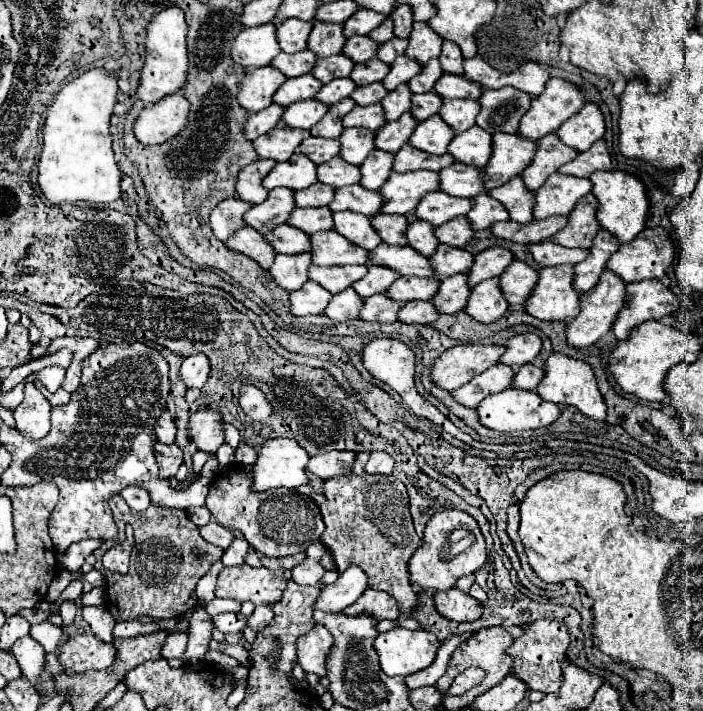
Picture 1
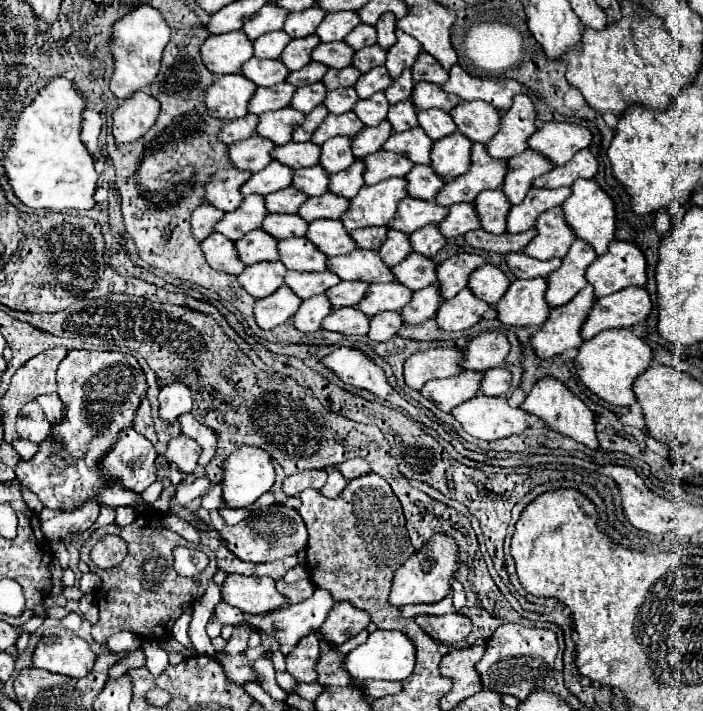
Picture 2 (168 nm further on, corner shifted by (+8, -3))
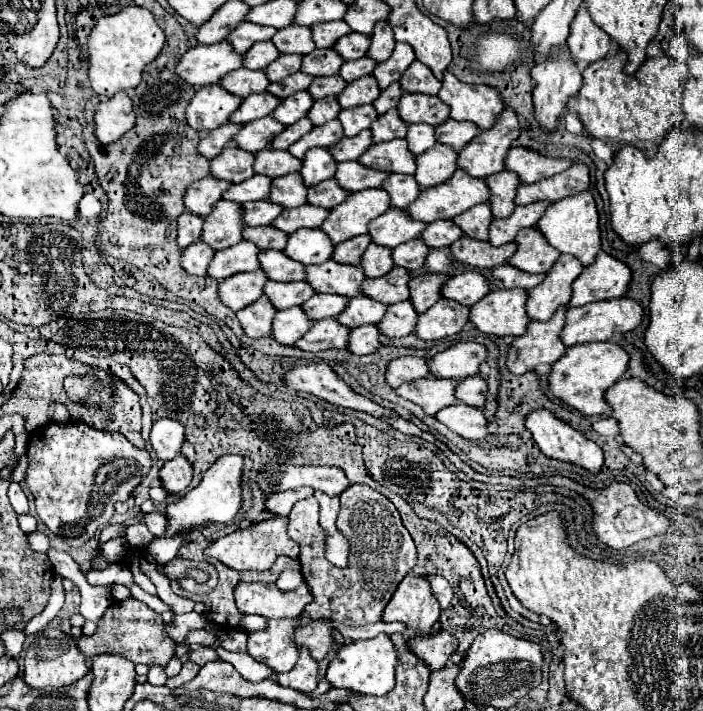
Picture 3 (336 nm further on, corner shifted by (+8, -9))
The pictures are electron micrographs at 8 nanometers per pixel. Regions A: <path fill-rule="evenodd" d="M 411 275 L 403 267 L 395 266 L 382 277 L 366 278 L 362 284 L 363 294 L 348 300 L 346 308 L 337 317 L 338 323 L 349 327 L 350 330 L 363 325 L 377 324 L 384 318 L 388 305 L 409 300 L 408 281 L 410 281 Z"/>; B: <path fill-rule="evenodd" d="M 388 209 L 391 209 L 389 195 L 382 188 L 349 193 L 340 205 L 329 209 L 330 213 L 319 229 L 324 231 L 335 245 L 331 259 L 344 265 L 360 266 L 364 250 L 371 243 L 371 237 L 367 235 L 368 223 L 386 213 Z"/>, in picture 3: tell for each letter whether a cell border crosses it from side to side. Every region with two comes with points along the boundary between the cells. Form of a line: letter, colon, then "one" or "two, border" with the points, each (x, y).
A: two, border (362, 294), (369, 296), (375, 301), (382, 302), (386, 306)
B: two, border (366, 234), (357, 234), (335, 245)

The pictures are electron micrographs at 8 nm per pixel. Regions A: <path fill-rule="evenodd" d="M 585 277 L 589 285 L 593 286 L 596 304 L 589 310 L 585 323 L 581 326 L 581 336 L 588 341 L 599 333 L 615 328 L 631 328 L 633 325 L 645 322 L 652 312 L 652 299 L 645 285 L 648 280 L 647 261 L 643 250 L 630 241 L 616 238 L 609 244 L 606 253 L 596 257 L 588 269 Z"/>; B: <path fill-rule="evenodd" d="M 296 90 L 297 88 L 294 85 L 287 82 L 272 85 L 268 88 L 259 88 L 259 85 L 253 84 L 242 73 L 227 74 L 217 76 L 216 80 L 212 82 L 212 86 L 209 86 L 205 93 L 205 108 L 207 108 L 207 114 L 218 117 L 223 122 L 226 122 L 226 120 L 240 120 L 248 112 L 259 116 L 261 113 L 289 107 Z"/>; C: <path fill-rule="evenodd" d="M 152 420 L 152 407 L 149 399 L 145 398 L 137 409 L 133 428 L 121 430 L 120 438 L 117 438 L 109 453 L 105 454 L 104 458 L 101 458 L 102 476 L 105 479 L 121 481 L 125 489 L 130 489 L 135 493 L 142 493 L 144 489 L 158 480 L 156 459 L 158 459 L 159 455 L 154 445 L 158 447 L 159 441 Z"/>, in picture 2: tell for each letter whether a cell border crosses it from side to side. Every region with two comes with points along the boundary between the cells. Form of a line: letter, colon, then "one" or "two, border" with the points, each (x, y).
A: two, border (644, 287), (631, 285), (597, 298)
B: two, border (259, 88), (249, 99), (247, 105), (249, 111)
C: two, border (132, 428), (145, 436), (153, 445)

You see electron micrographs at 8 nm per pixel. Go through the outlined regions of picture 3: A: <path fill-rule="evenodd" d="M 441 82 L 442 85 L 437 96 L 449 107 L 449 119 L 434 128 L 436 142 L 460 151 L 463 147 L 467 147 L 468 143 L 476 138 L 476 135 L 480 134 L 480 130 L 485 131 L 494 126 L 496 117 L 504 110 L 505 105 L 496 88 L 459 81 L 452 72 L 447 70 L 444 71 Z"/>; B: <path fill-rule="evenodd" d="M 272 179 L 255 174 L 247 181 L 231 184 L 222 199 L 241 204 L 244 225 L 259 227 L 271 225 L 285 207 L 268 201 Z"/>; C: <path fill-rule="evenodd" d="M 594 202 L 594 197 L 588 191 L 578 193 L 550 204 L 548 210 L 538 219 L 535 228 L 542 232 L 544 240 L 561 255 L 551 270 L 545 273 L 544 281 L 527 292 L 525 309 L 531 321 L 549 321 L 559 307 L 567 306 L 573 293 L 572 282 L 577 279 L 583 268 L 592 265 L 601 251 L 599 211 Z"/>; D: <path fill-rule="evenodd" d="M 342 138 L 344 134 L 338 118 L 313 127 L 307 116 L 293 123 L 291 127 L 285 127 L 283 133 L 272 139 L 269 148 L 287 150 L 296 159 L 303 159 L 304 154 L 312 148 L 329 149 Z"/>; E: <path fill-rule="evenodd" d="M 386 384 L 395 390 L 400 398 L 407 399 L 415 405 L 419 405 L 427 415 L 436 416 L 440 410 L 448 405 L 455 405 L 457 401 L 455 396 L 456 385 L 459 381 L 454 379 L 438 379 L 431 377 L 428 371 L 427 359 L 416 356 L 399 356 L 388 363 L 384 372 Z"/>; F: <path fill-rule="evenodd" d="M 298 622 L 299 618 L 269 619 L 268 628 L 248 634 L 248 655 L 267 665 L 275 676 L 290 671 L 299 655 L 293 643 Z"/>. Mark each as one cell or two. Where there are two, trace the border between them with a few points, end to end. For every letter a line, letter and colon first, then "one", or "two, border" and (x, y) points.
A: two, border (449, 119), (473, 122), (480, 129)
B: two, border (267, 200), (261, 198), (240, 203)
C: two, border (561, 254), (571, 254), (582, 268)
D: two, border (313, 127), (299, 138), (286, 149)
E: two, border (430, 376), (408, 380), (400, 384), (395, 390)
F: one

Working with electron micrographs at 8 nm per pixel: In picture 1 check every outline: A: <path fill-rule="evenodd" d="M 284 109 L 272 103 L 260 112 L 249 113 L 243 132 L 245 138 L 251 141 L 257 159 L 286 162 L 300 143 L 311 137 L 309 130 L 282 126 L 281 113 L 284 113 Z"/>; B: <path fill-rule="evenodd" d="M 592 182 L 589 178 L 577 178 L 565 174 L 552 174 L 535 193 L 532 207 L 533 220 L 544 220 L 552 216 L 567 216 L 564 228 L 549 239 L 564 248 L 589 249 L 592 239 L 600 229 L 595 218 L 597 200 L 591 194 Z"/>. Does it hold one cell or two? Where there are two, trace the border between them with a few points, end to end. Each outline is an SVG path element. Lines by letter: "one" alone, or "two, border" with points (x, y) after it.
A: two, border (281, 126), (273, 127), (251, 141)
B: two, border (590, 193), (586, 193), (571, 208), (567, 216)

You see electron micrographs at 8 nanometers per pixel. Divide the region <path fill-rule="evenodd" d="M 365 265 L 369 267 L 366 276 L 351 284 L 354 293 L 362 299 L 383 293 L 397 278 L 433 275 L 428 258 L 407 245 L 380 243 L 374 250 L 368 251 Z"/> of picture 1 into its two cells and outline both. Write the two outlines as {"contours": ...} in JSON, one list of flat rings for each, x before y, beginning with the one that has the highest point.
{"contours":[[[380,243,374,250,368,251,365,265,385,267,401,277,431,277,432,269,429,260,410,246,396,246]],[[370,266,366,276,359,281,353,282,351,287,357,297,366,299,376,294,383,293,394,283,401,274,397,274,385,267]]]}

